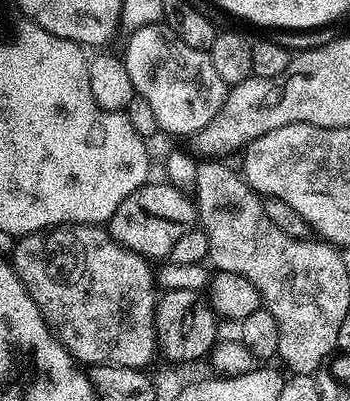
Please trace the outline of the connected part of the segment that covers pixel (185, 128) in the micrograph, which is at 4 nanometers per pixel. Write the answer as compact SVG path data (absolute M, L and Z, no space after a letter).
M157 24L154 26L143 26L131 31L127 35L128 43L124 46L122 57L126 64L126 72L130 72L130 80L134 84L137 95L150 109L154 111L154 120L158 120L160 130L168 134L188 134L195 136L214 116L218 116L218 108L222 108L224 98L228 95L229 87L225 86L222 76L214 69L214 60L206 50L190 48L182 39L169 30L167 25Z

